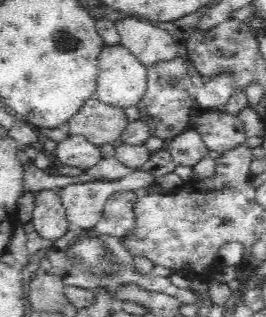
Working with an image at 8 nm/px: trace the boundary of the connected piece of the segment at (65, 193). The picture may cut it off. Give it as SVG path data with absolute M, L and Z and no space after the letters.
M136 169L121 180L69 184L57 191L69 222L79 229L91 229L101 220L106 201L112 194L126 190L134 192L150 186L154 180L150 172Z

